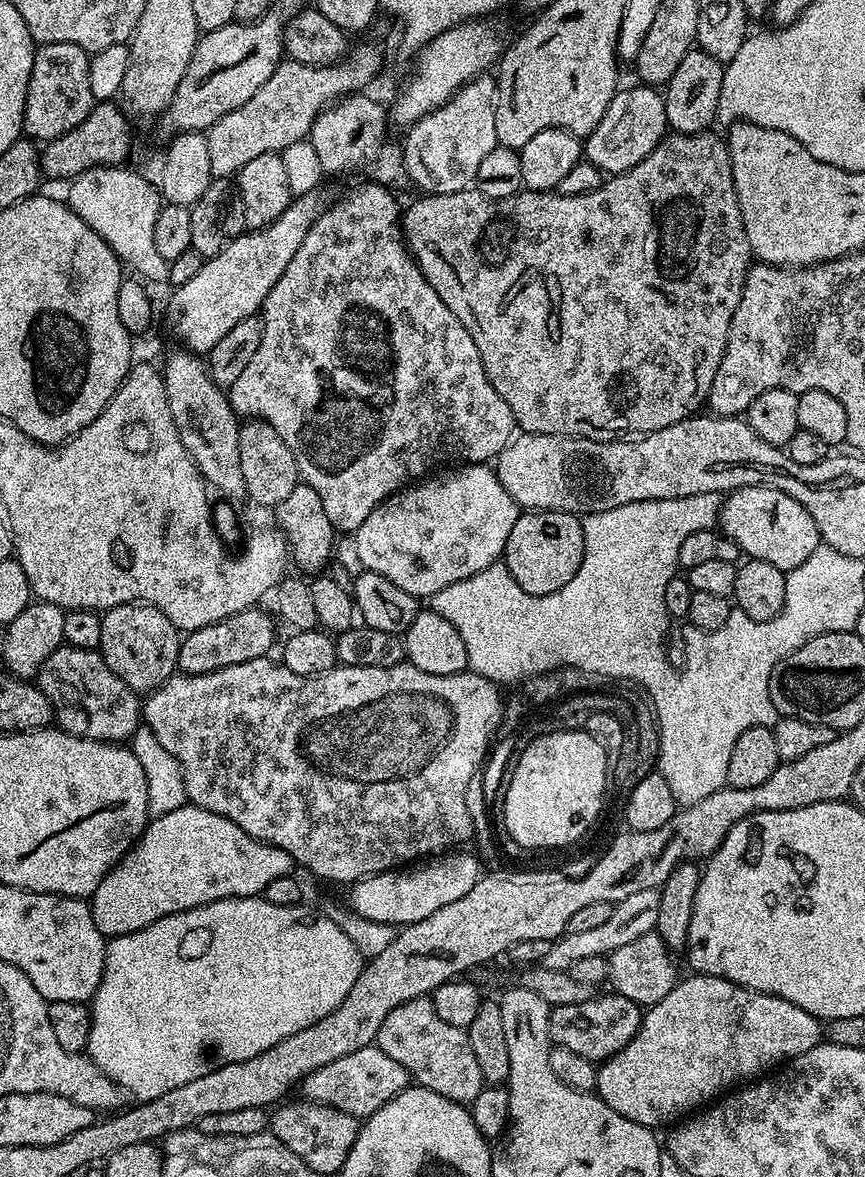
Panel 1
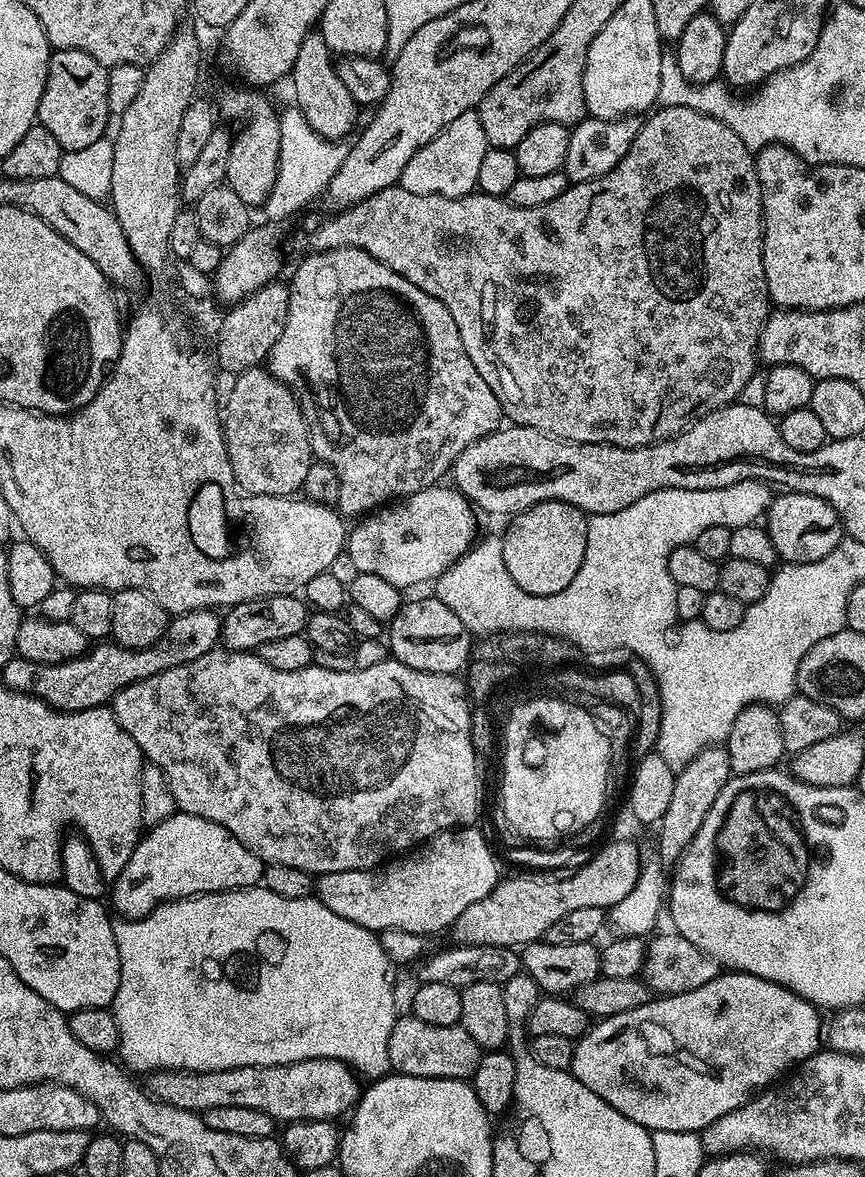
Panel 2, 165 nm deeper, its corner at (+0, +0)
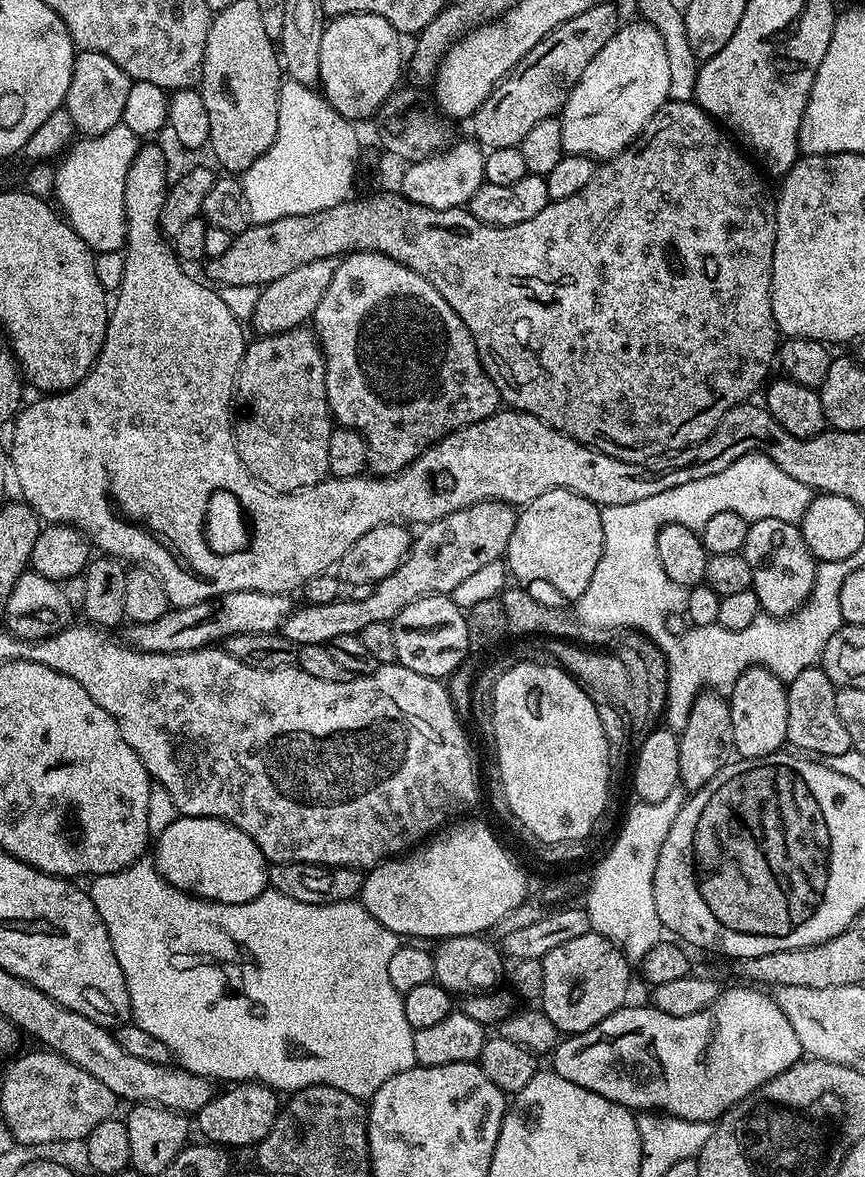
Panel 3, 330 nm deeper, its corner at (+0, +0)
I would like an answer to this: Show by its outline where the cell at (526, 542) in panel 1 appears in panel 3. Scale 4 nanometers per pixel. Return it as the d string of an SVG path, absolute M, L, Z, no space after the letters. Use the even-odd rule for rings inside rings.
M555 488L538 494L519 509L514 534L506 553L506 568L525 585L549 584L568 602L574 602L590 586L590 577L602 558L601 505L570 490ZM528 583L528 584L527 584Z

